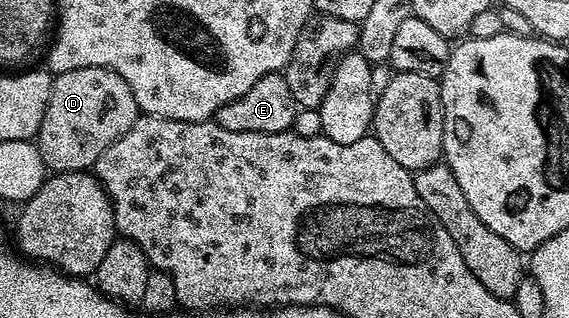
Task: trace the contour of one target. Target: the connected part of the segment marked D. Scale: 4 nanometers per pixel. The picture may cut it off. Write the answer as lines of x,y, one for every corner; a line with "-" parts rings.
84,67
71,69
62,75
53,75
51,97
47,101
47,113
43,125
37,130
35,140
39,153
50,172
89,171
99,161
99,157
112,143
138,119
137,102
123,77
106,67

